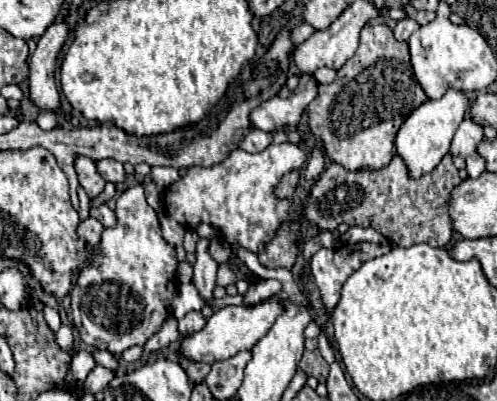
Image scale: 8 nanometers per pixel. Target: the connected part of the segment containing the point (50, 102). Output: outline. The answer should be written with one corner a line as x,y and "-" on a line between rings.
66,23
50,25
48,31
40,37
36,51
30,57
30,75
28,75
28,97
30,101
46,111
60,111
60,95
54,83
54,65
56,55
66,41
68,27

